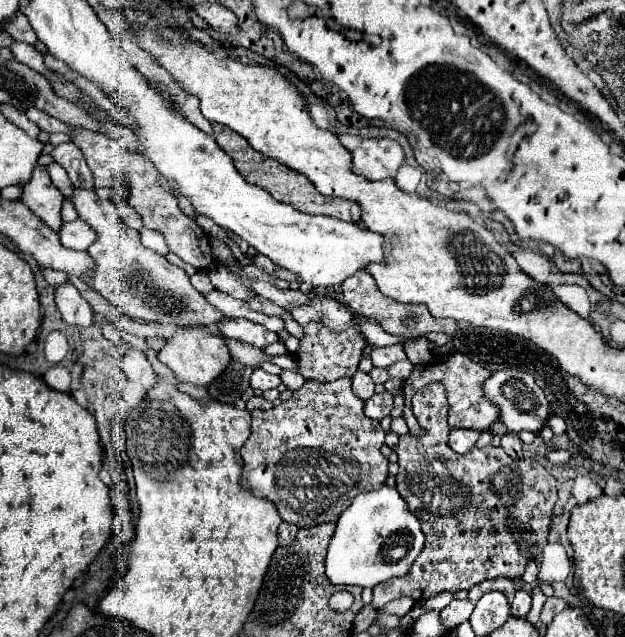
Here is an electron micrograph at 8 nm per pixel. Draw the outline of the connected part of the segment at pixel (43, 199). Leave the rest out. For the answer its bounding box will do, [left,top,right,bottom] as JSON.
[21,166,63,230]

